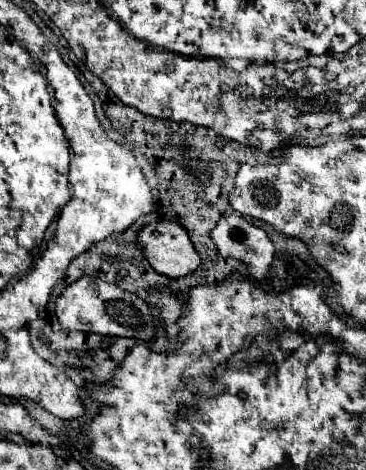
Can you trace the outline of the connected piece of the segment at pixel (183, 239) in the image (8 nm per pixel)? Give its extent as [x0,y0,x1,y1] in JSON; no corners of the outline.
[139,220,203,278]

